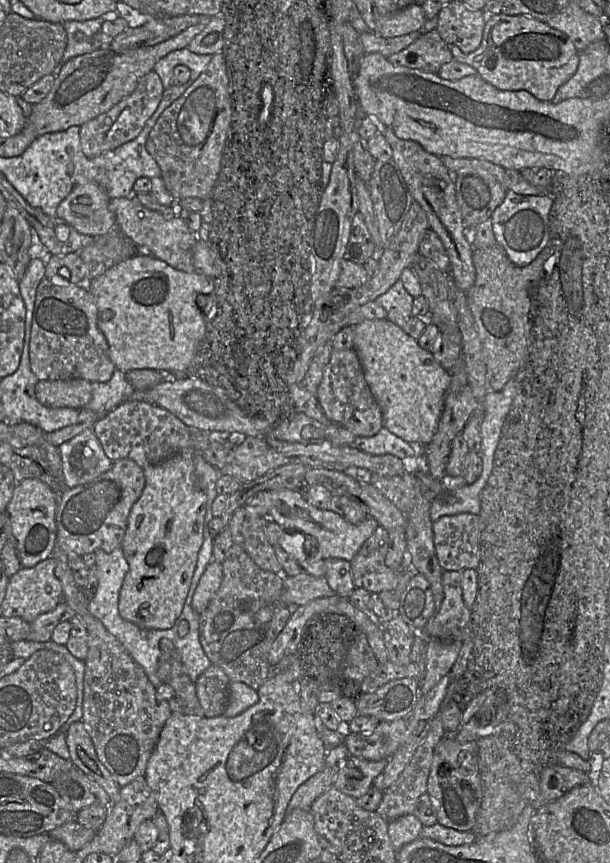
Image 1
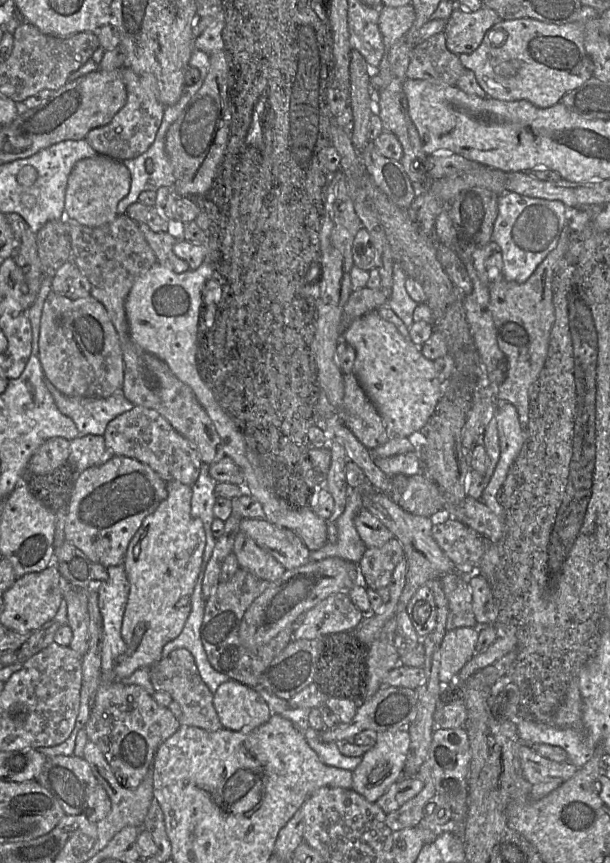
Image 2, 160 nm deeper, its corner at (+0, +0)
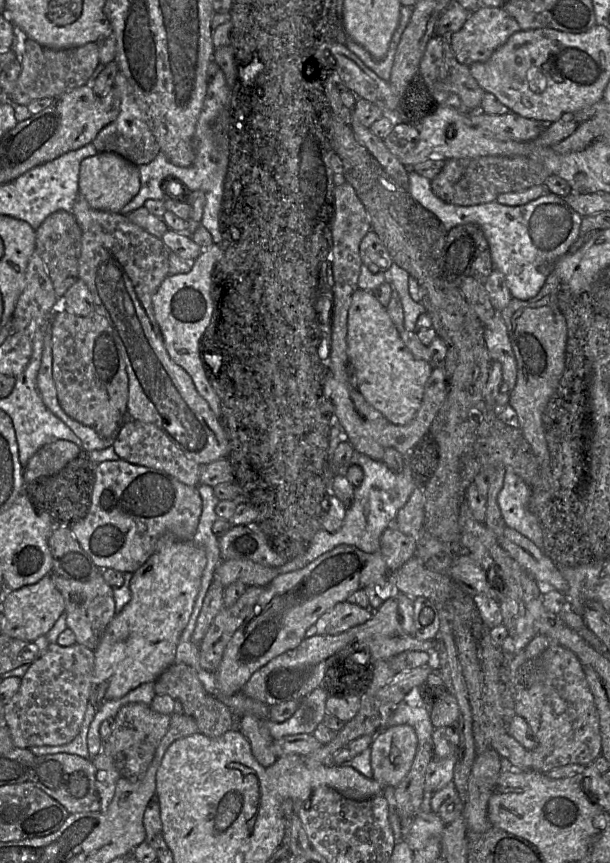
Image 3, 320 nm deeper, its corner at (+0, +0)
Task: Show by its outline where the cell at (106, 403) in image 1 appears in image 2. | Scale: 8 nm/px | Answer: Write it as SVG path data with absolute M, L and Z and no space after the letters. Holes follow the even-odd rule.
M45 376L44 382L59 411L75 423L78 436L103 436L110 421L134 407L125 398L123 391L117 391L106 398L71 397L61 393Z

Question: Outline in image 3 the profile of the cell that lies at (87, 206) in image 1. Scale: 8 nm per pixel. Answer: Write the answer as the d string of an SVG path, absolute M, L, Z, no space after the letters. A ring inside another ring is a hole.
M100 152L85 158L80 164L79 195L93 209L113 213L120 212L140 190L138 167L115 153Z

